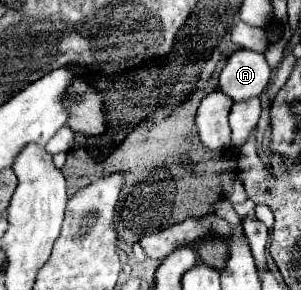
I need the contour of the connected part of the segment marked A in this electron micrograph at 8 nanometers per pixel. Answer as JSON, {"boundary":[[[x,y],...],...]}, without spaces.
{"boundary":[[[239,49],[227,57],[219,75],[219,89],[233,101],[259,97],[271,79],[271,67],[263,53]]]}

